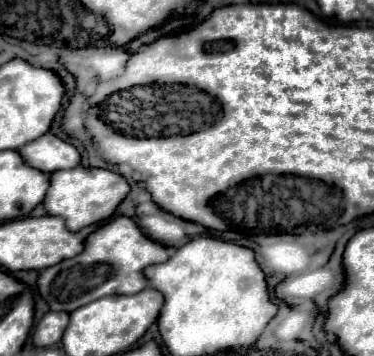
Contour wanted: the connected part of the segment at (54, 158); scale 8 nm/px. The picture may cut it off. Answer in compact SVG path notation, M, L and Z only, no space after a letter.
M45 133L37 137L37 141L29 141L19 149L19 153L21 157L25 157L27 165L33 165L33 169L41 169L43 173L73 169L81 161L79 151L53 133Z

